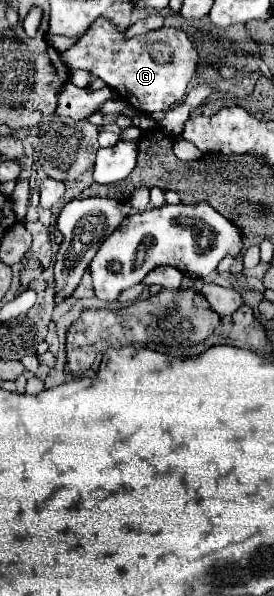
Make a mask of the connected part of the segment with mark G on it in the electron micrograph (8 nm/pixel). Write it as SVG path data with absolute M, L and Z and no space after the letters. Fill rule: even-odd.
M103 17L89 27L77 45L61 53L61 57L71 71L87 69L93 77L99 77L113 87L123 101L147 115L169 111L173 103L181 101L199 65L195 45L187 39L185 31L177 27L163 27L141 37L125 39L125 33Z

